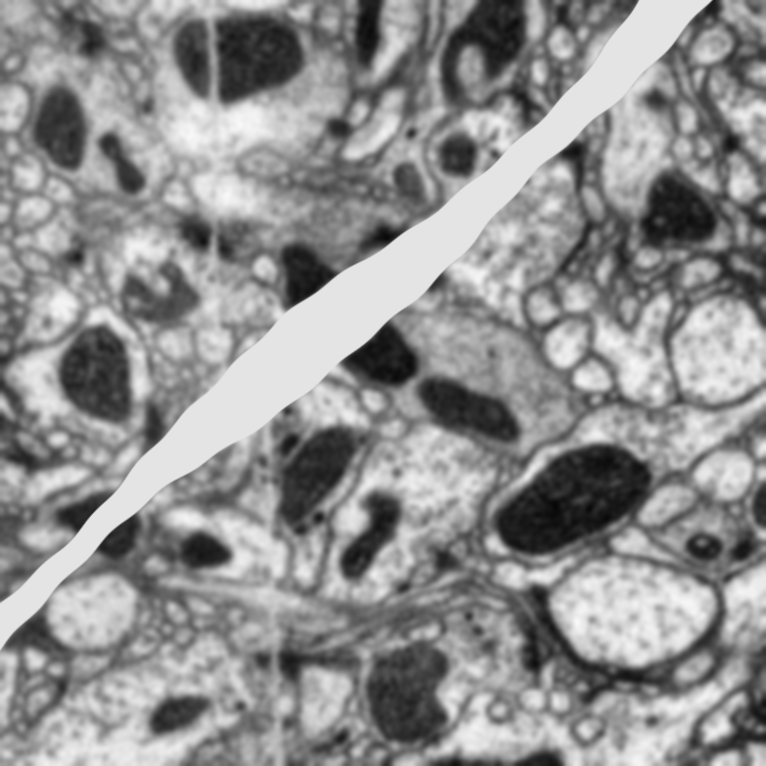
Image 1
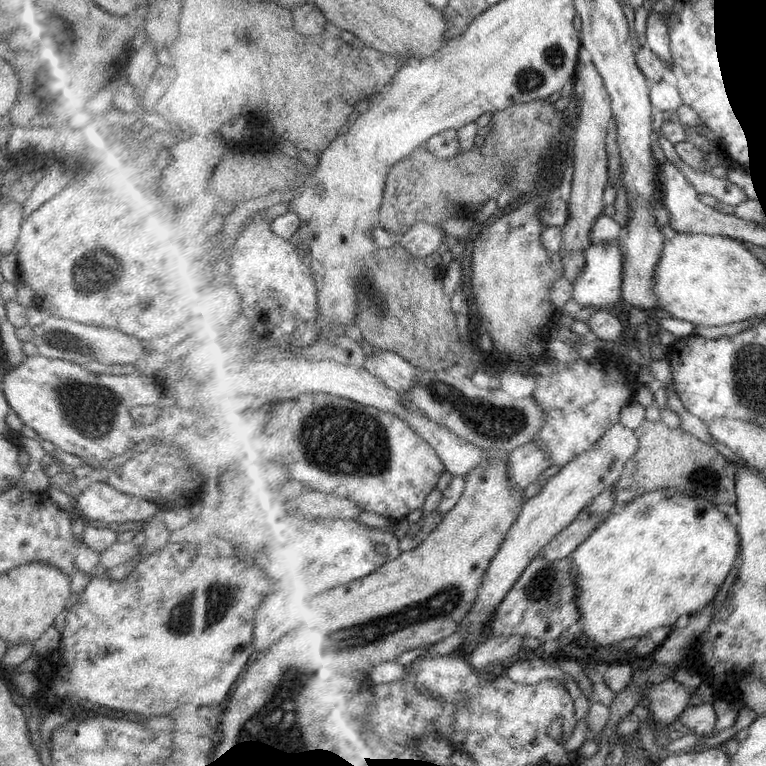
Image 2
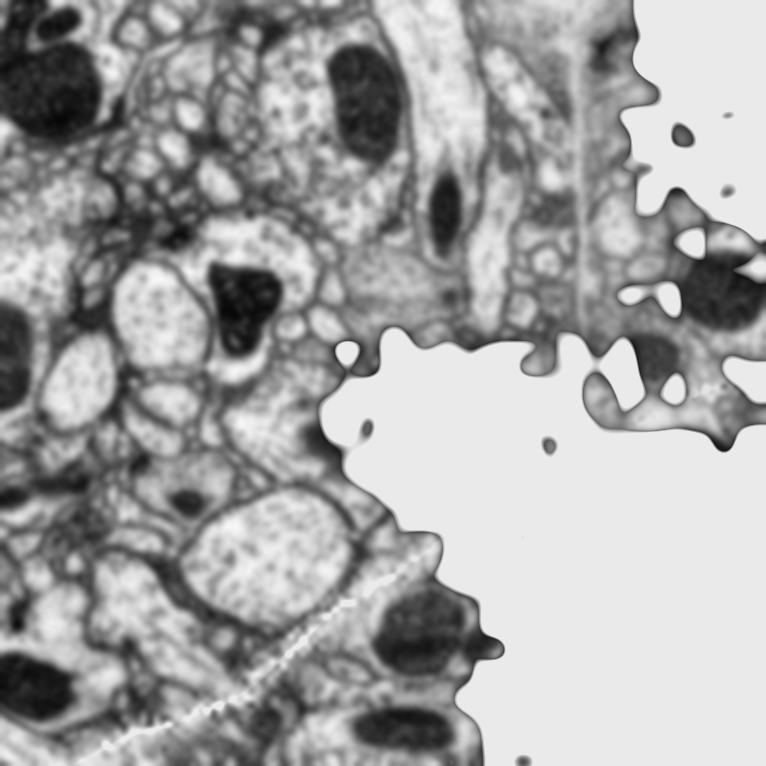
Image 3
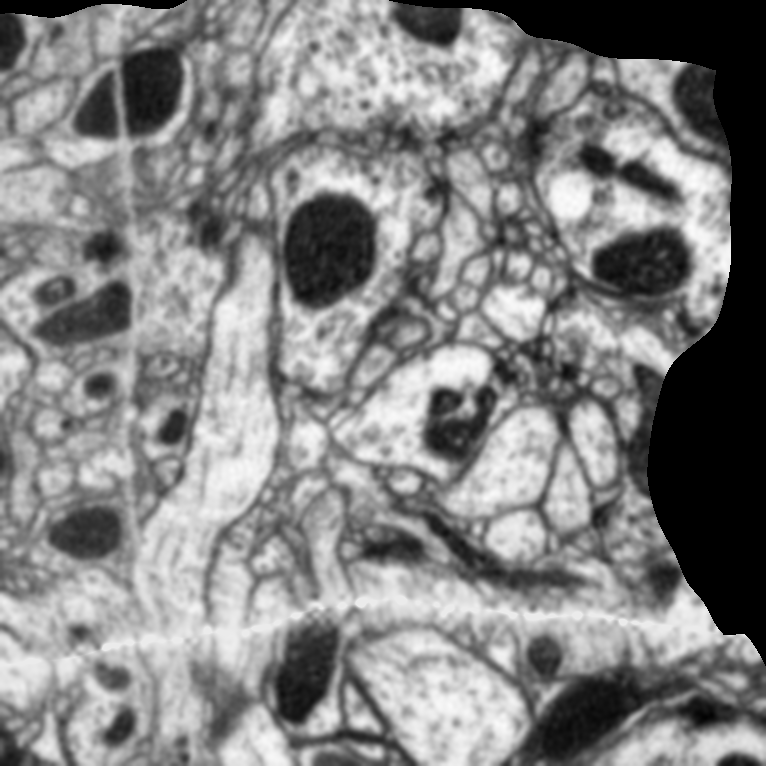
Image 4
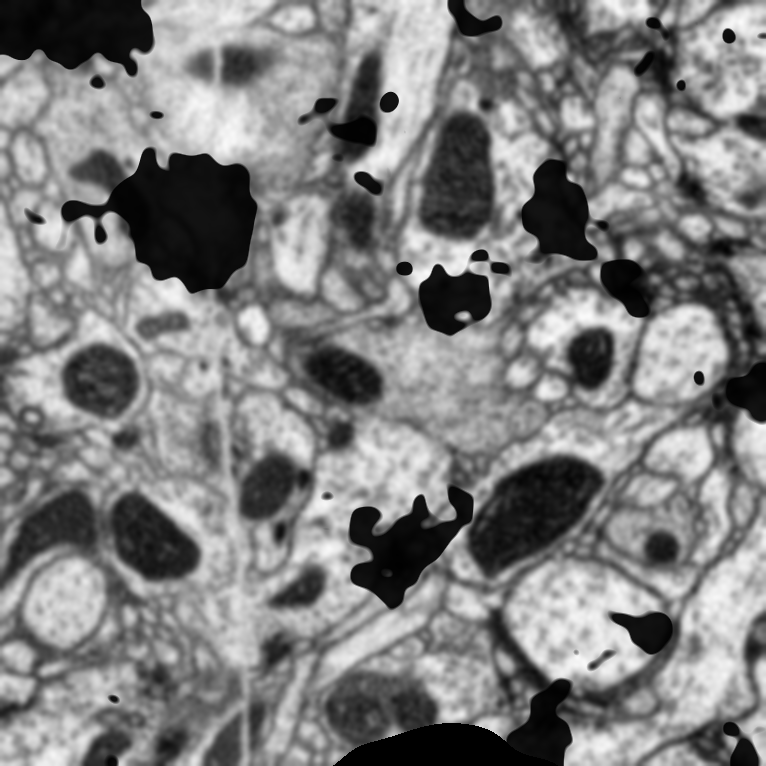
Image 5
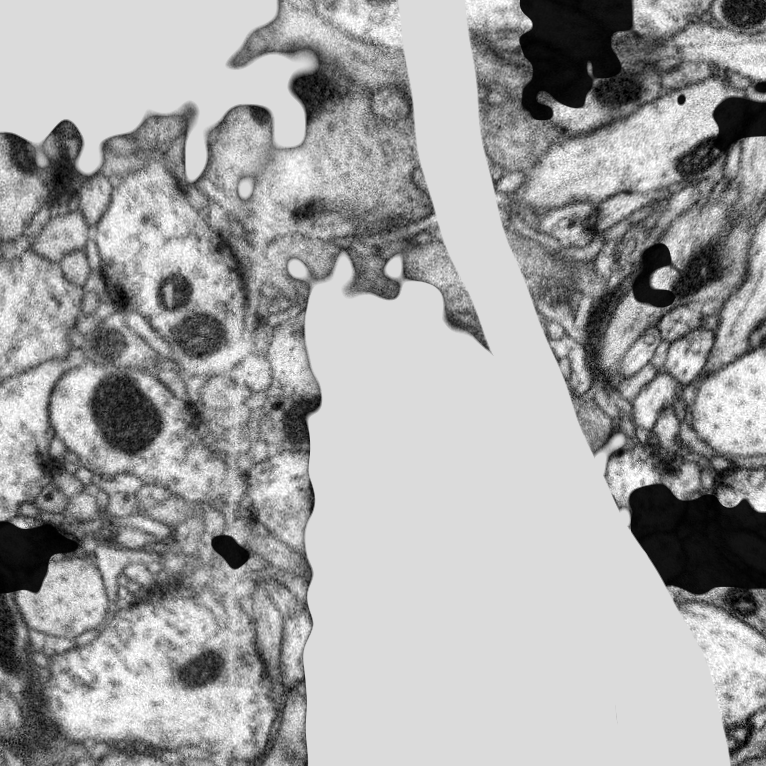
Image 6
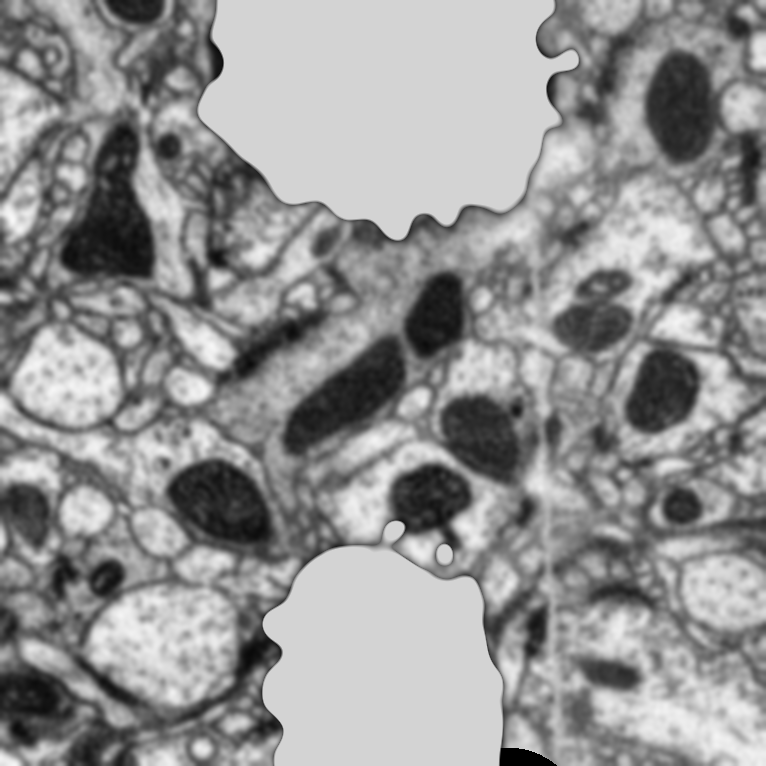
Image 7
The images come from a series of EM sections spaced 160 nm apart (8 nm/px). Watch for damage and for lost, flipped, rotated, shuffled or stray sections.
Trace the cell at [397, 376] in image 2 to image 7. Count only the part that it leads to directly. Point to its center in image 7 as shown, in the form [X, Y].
[414, 403]

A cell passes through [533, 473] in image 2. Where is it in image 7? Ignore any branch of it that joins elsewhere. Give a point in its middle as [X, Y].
[287, 572]

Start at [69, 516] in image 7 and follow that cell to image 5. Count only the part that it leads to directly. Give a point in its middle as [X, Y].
[689, 452]

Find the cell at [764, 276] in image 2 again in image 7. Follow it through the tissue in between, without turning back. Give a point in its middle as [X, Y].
[65, 379]

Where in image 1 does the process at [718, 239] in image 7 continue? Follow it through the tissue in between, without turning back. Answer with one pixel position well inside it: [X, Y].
[30, 211]

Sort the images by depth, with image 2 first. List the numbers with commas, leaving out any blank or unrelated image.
2, 6, 7, 1, 5, 3, 4

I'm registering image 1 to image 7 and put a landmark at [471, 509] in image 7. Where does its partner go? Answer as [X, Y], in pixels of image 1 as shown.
[345, 519]

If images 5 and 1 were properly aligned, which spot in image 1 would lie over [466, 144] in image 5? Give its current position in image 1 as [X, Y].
[450, 120]

